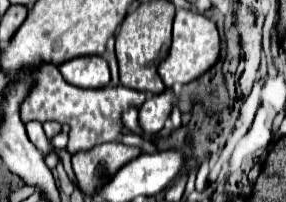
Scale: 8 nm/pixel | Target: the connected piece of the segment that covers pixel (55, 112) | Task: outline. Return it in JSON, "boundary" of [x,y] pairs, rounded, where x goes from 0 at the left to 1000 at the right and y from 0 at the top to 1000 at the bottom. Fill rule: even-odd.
{"boundary":[[[150,312],[136,342],[136,381],[122,431],[108,441],[101,480],[73,520],[73,589],[80,609],[94,599],[206,599],[234,609],[248,629],[241,649],[241,757],[297,748],[318,738],[325,718],[374,708],[374,698],[409,698],[430,619],[423,619],[423,559],[430,540],[458,520],[500,510],[507,480],[500,455],[483,455],[427,421],[374,426],[367,441],[276,441],[241,421],[206,342],[178,312]]]}

